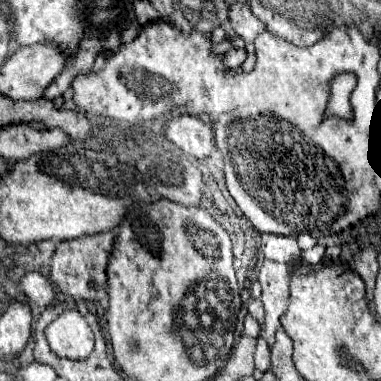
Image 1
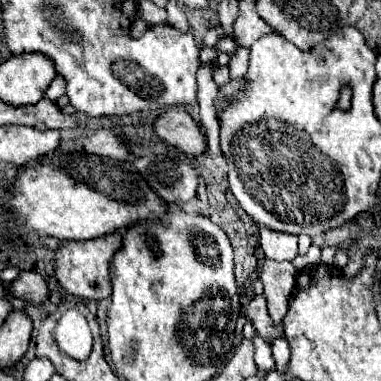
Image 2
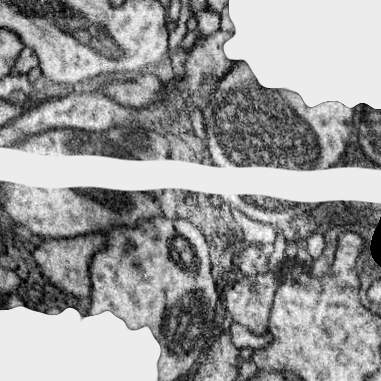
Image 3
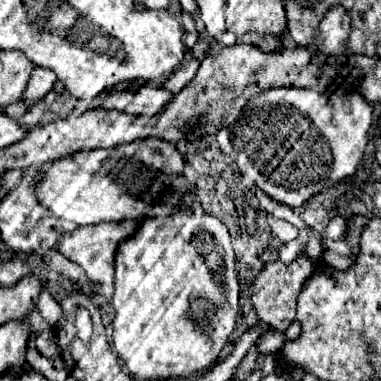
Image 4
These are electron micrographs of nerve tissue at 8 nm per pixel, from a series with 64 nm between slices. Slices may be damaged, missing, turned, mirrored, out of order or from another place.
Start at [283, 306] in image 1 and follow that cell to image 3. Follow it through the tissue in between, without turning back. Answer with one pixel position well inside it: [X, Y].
[253, 262]

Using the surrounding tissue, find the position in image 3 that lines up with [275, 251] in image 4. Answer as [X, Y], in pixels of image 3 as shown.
[252, 263]

